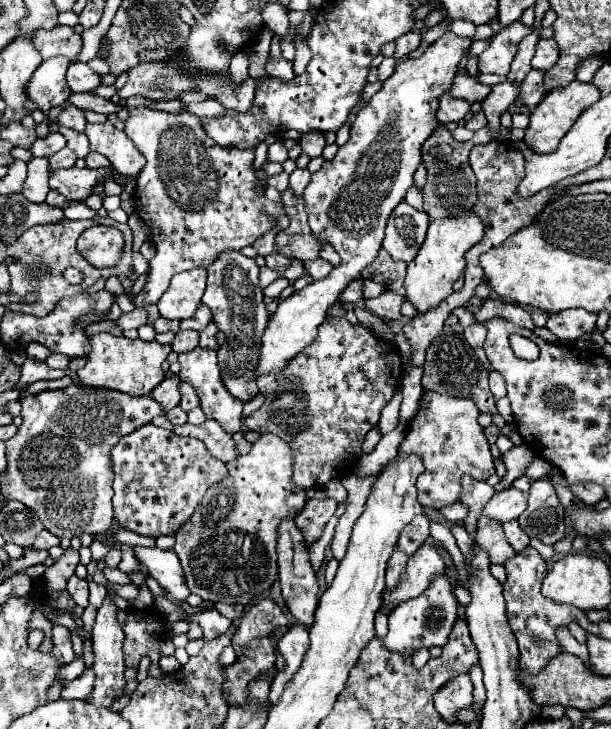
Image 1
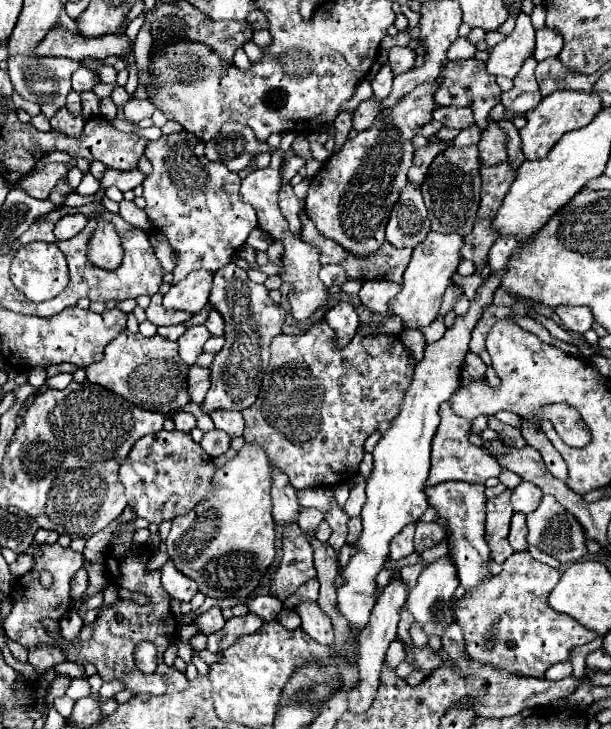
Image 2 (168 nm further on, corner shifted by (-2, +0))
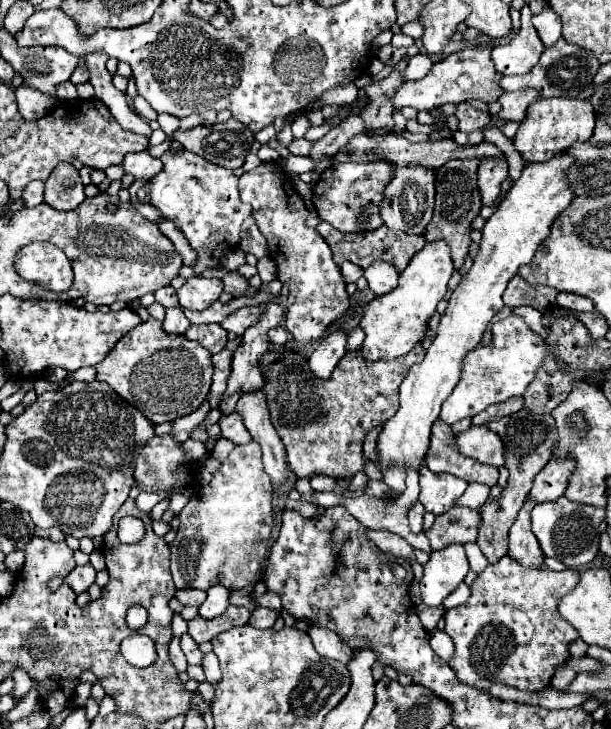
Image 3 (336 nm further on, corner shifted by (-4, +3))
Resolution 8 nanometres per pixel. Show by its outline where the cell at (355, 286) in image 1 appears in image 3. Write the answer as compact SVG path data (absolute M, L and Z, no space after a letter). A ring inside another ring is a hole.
M343 331L329 333L329 337L319 343L319 347L311 353L307 361L313 375L317 375L319 379L329 379L335 365L345 355L345 345L347 345L347 333Z

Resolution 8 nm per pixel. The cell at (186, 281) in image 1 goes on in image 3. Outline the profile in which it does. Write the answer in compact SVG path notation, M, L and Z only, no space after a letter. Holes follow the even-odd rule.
M193 277L189 279L179 291L179 307L191 309L191 311L203 311L213 301L219 299L223 293L221 279L205 279L205 277Z

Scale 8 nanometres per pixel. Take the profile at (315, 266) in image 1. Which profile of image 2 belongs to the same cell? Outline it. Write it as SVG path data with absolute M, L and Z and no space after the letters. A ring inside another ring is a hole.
M321 266L319 278L325 286L333 286L333 284L341 286L347 282L347 272L341 266Z

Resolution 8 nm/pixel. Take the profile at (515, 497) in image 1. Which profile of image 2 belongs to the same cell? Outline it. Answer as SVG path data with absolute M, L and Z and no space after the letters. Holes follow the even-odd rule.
M521 482L513 492L511 492L511 506L513 506L513 512L523 512L523 514L529 514L533 512L539 502L541 502L541 488L537 488L535 484L531 482Z

